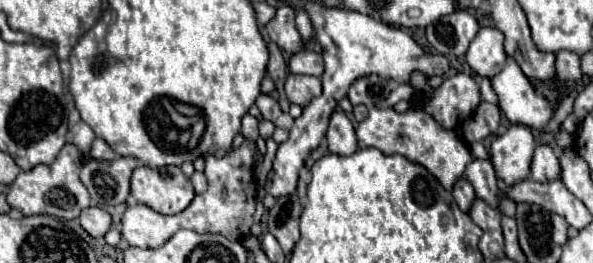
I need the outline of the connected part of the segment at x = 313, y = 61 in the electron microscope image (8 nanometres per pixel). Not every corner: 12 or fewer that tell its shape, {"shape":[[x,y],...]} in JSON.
{"shape":[[312,51],[292,55],[292,73],[322,77],[322,55]]}

